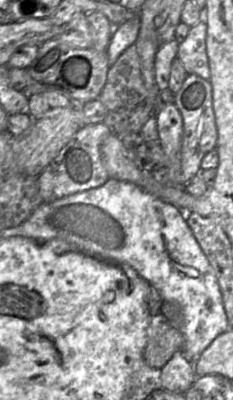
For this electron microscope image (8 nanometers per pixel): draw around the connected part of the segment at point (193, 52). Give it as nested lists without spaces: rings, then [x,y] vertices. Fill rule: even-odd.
[[[199,21],[190,27],[187,37],[179,43],[177,59],[180,60],[187,74],[195,74],[209,80],[206,33],[207,25],[204,21]]]

